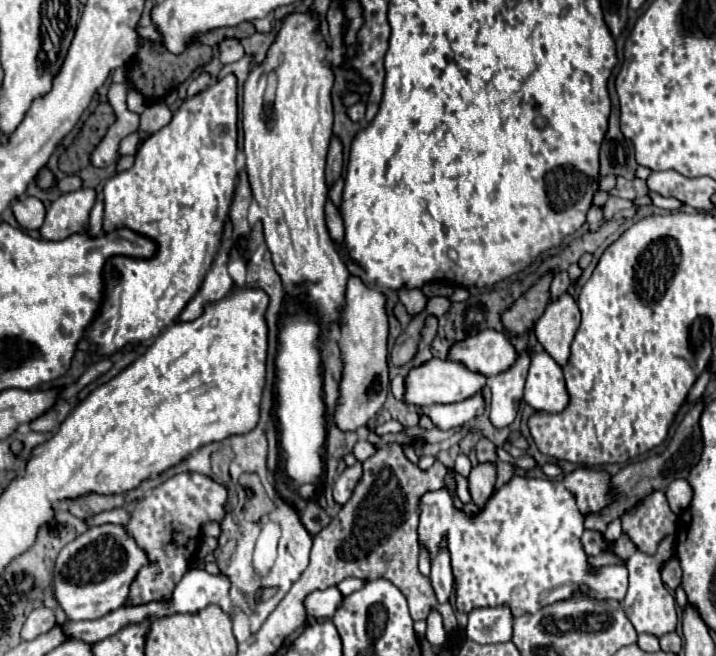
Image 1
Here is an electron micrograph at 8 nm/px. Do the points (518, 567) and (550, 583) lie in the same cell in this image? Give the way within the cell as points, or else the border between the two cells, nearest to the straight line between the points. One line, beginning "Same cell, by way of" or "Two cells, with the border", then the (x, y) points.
Same cell, by way of (534, 574)

